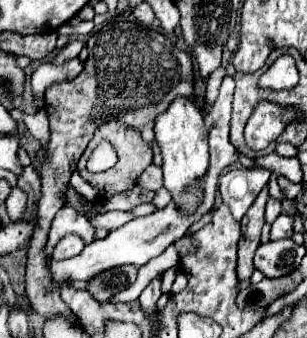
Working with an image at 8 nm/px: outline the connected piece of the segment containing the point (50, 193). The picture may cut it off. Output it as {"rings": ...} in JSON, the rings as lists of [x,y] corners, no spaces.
{"rings":[[[111,22],[111,24],[103,26],[99,32],[93,32],[89,36],[87,48],[89,48],[89,58],[87,58],[85,68],[81,70],[81,74],[73,80],[55,82],[45,90],[45,112],[49,114],[49,122],[51,122],[51,142],[49,142],[47,152],[45,152],[45,166],[41,168],[41,200],[39,200],[39,206],[37,206],[37,226],[35,226],[31,242],[29,242],[27,274],[25,274],[25,292],[27,292],[27,298],[31,302],[31,308],[37,314],[41,314],[43,318],[53,318],[53,316],[63,318],[65,316],[69,322],[73,322],[77,318],[69,310],[69,306],[61,300],[59,282],[55,282],[51,278],[51,272],[49,272],[51,258],[45,252],[45,244],[47,244],[51,220],[57,214],[57,210],[65,204],[65,192],[67,192],[67,186],[69,186],[69,178],[75,172],[77,162],[79,162],[81,154],[85,152],[89,140],[93,138],[97,120],[125,120],[125,124],[143,132],[145,142],[151,142],[151,146],[153,146],[153,154],[155,154],[153,164],[161,166],[161,150],[159,150],[159,146],[155,142],[155,134],[153,134],[155,118],[161,112],[165,112],[177,96],[185,96],[189,100],[195,100],[195,94],[193,94],[193,60],[185,50],[175,48],[173,42],[167,36],[163,36],[161,32],[143,28],[141,24],[135,24],[135,22]]]}

